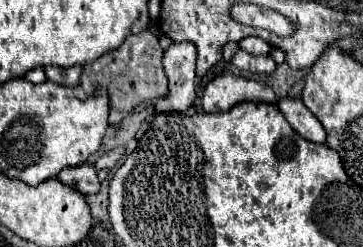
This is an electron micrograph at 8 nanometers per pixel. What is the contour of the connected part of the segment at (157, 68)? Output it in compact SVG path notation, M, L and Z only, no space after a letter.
M143 30L139 34L127 36L121 48L103 54L95 62L89 62L83 66L81 74L81 88L93 96L99 88L103 88L109 96L111 108L109 108L109 126L121 128L121 122L127 118L127 114L141 102L157 100L167 92L167 76L163 72L163 50L159 46L159 38Z

